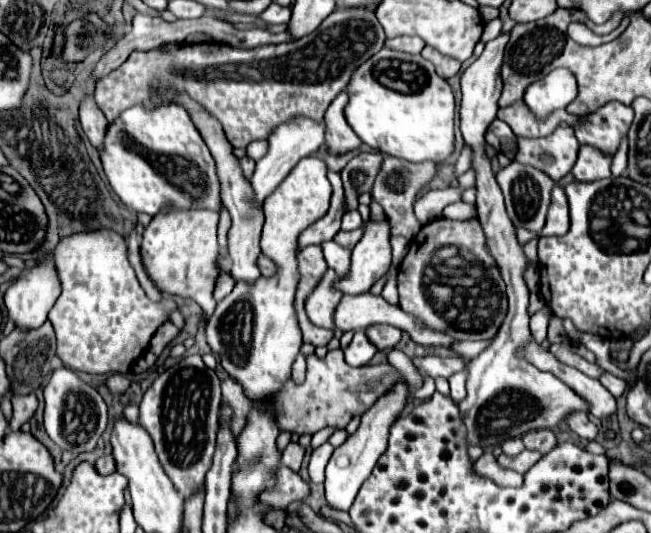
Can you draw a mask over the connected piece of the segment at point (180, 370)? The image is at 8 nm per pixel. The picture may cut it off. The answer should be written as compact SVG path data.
M188 355L166 369L140 403L140 425L154 441L156 455L178 493L186 499L200 493L204 477L214 459L220 409L220 379L208 369L200 355Z

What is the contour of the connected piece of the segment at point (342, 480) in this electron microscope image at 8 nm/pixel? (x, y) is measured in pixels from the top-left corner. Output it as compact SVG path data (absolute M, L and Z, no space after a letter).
M402 383L396 385L396 389L386 393L386 397L382 397L378 403L374 403L374 407L370 411L366 411L362 415L362 423L360 423L358 431L352 437L348 437L338 449L334 449L334 453L326 465L326 501L330 507L334 507L338 511L348 511L352 507L356 493L362 487L364 479L368 479L378 457L386 451L388 427L402 411L406 397L408 397L408 387Z

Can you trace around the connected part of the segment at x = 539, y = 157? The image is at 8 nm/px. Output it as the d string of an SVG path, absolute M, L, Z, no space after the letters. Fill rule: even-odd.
M560 125L548 137L518 139L518 153L514 161L540 169L558 183L574 167L578 149L580 145L574 137L574 129L570 125Z

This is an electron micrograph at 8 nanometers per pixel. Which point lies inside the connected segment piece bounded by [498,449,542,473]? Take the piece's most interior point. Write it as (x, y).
(521, 463)

